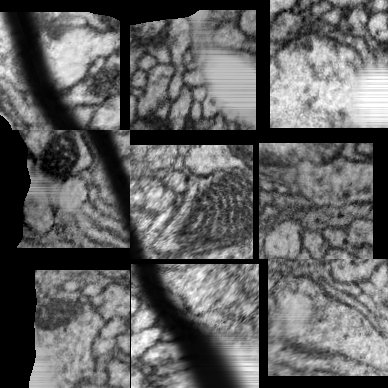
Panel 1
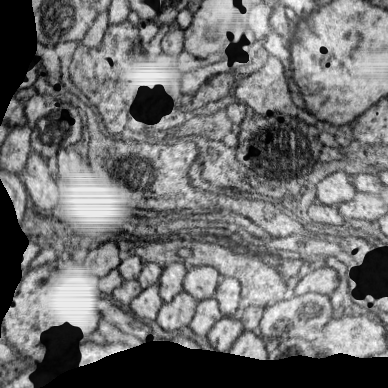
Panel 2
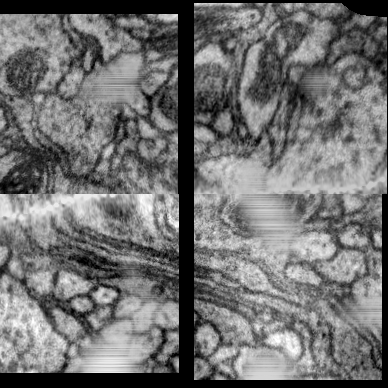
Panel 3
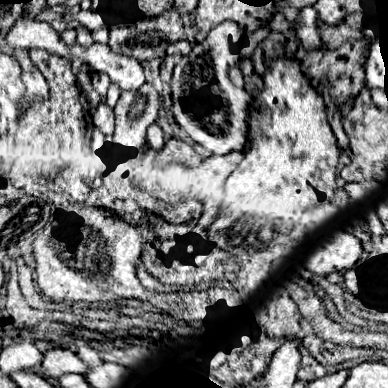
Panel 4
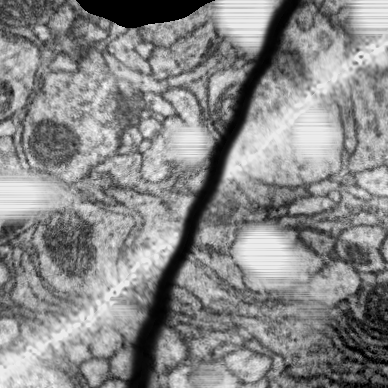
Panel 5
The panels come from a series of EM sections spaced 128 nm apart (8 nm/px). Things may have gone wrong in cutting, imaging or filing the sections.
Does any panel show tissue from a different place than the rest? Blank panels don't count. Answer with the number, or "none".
none

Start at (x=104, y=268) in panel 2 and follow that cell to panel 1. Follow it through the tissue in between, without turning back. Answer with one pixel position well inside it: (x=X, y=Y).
(x=117, y=301)

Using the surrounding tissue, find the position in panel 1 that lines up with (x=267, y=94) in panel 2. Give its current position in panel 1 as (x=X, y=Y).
(x=208, y=165)

